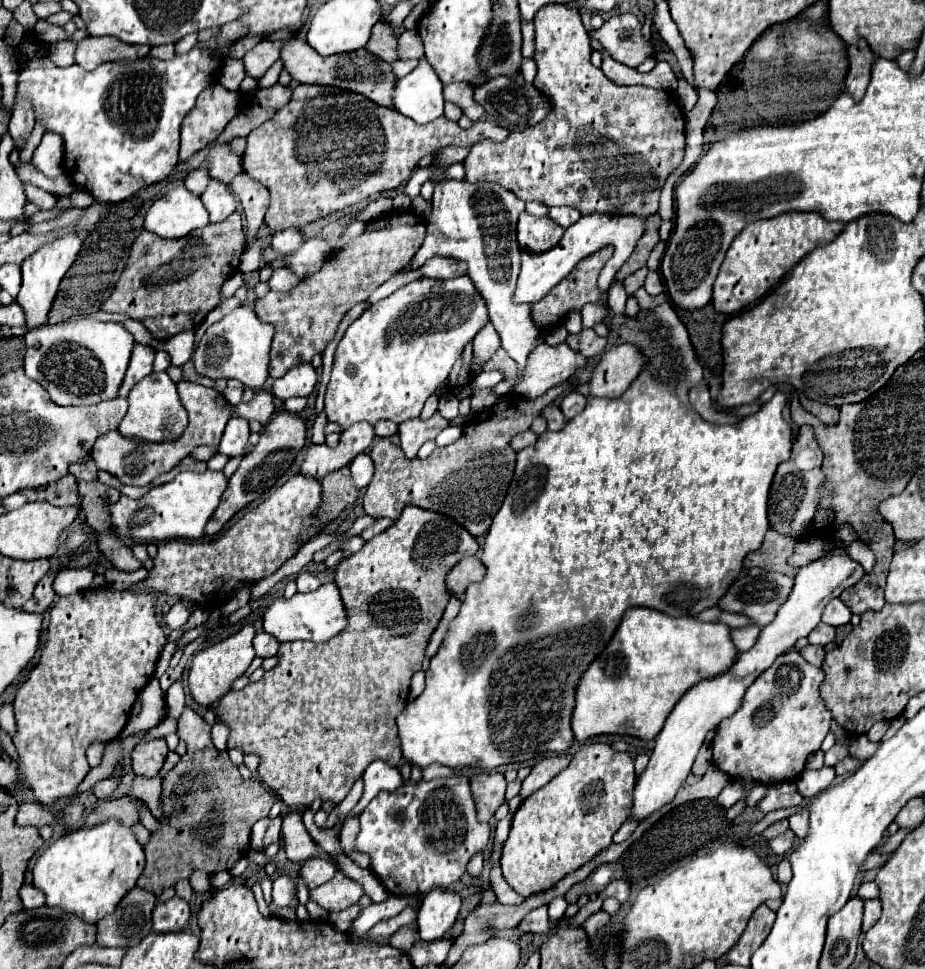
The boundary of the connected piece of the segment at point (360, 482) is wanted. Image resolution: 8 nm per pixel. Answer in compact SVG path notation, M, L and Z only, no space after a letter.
M362 453L350 463L350 469L352 469L354 485L360 491L364 491L372 479L372 475L374 475L374 461L368 457L368 453Z

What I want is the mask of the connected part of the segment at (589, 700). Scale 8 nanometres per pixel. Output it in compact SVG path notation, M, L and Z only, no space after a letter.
M646 607L628 609L616 635L602 655L588 667L576 689L576 707L572 717L572 731L576 741L586 741L594 735L630 735L642 741L652 741L680 697L698 681L718 677L734 665L738 649L732 643L730 627L724 623L702 623L696 617L670 617L662 611Z

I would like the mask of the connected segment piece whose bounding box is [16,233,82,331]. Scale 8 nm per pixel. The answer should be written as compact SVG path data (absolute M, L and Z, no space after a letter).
M70 233L70 235L64 235L64 237L58 237L54 243L50 245L44 245L42 249L38 249L32 257L28 257L24 263L22 263L22 287L20 287L20 293L16 297L18 305L24 309L26 313L26 329L36 329L40 325L46 325L48 321L48 313L50 313L50 307L56 299L56 291L58 291L58 285L62 281L62 277L66 275L66 271L72 267L74 259L78 257L78 251L80 251L80 237Z

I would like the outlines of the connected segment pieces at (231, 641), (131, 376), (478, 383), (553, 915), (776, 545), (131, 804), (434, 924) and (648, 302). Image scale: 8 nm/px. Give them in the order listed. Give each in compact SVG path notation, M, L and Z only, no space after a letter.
M246 625L236 635L216 643L214 647L202 649L194 655L192 667L188 671L188 687L190 687L190 693L198 705L204 705L204 707L214 705L218 699L222 699L224 693L228 693L232 689L232 683L246 673L252 659L256 657L254 647L252 647L254 635L256 635L254 627Z
M136 345L136 349L132 351L132 359L130 359L130 367L126 371L124 383L120 387L120 397L128 397L130 389L134 387L134 383L138 383L142 377L152 373L152 363L154 363L154 349L146 347L146 345Z
M482 371L478 377L472 379L472 389L484 389L484 387L496 387L500 381L504 381L502 371Z
M556 897L548 903L548 913L550 913L550 925L554 927L554 923L558 923L562 917L564 917L564 911L566 911L568 903L564 897Z
M768 529L766 533L766 539L762 543L762 547L754 553L750 553L744 561L746 567L762 567L766 571L780 571L780 573L790 573L790 575L796 575L798 571L792 569L786 561L788 557L794 553L794 547L796 547L796 539L792 537L786 537L786 535L780 535L780 533L774 533L772 529Z
M130 795L120 797L120 799L106 799L88 815L88 821L84 825L92 827L110 817L118 819L122 825L128 825L128 827L134 823L140 823L140 811L136 809L136 799Z
M446 889L430 891L418 909L418 935L424 941L442 939L444 933L454 925L460 911L460 897Z
M638 289L636 293L632 293L632 297L634 299L638 299L638 305L640 305L640 309L654 309L654 307L658 307L658 305L662 305L662 303L668 303L668 305L672 305L674 307L674 303L670 301L670 297L668 295L658 295L658 297L652 297L652 295L648 295L644 289Z

